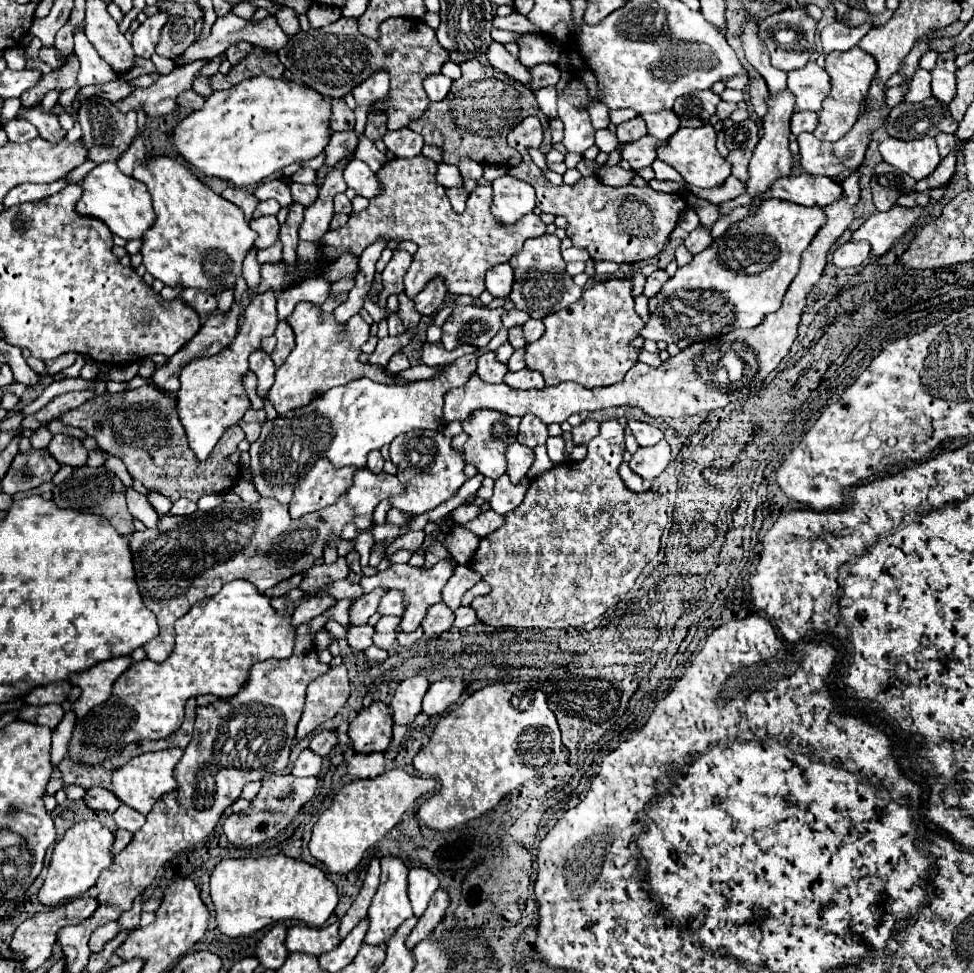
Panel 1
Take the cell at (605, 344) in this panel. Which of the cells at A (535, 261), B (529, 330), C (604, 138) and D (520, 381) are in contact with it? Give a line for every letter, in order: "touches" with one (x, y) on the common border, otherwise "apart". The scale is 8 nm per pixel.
A: touches (566, 306)
B: touches (541, 335)
C: apart
D: touches (539, 372)

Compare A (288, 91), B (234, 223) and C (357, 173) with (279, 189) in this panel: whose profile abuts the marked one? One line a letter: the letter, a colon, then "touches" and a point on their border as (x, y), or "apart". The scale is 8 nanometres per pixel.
A: touches (265, 179)
B: apart
C: apart

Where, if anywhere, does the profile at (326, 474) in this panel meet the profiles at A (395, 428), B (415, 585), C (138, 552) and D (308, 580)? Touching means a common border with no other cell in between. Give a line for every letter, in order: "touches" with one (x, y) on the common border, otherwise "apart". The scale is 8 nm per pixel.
A: touches (311, 467)
B: apart
C: touches (323, 507)
D: apart

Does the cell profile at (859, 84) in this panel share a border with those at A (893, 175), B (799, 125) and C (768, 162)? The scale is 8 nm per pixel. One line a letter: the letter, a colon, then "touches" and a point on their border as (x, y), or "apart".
A: apart
B: touches (818, 122)
C: apart

